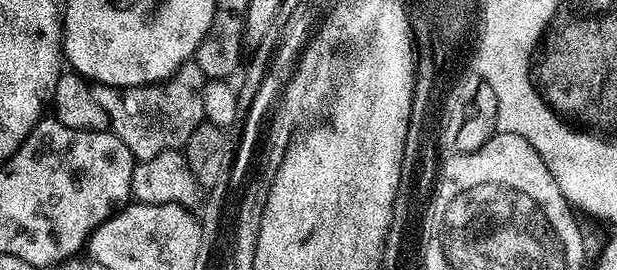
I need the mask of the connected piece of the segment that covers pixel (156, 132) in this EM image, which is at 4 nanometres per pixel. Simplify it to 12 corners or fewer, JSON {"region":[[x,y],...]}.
{"region":[[181,64],[135,88],[94,84],[135,161],[183,149],[204,77]]}

